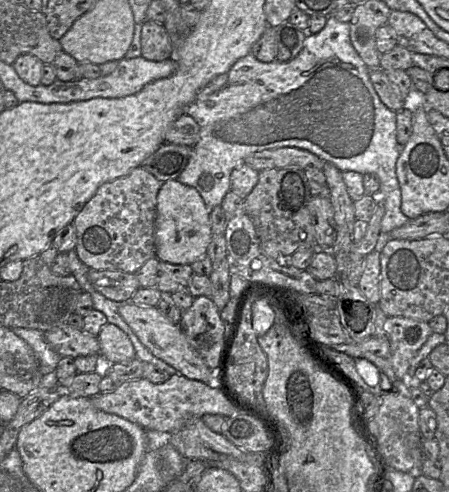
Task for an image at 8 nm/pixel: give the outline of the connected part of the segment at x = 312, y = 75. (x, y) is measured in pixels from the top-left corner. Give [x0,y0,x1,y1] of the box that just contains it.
[177,18,410,236]

